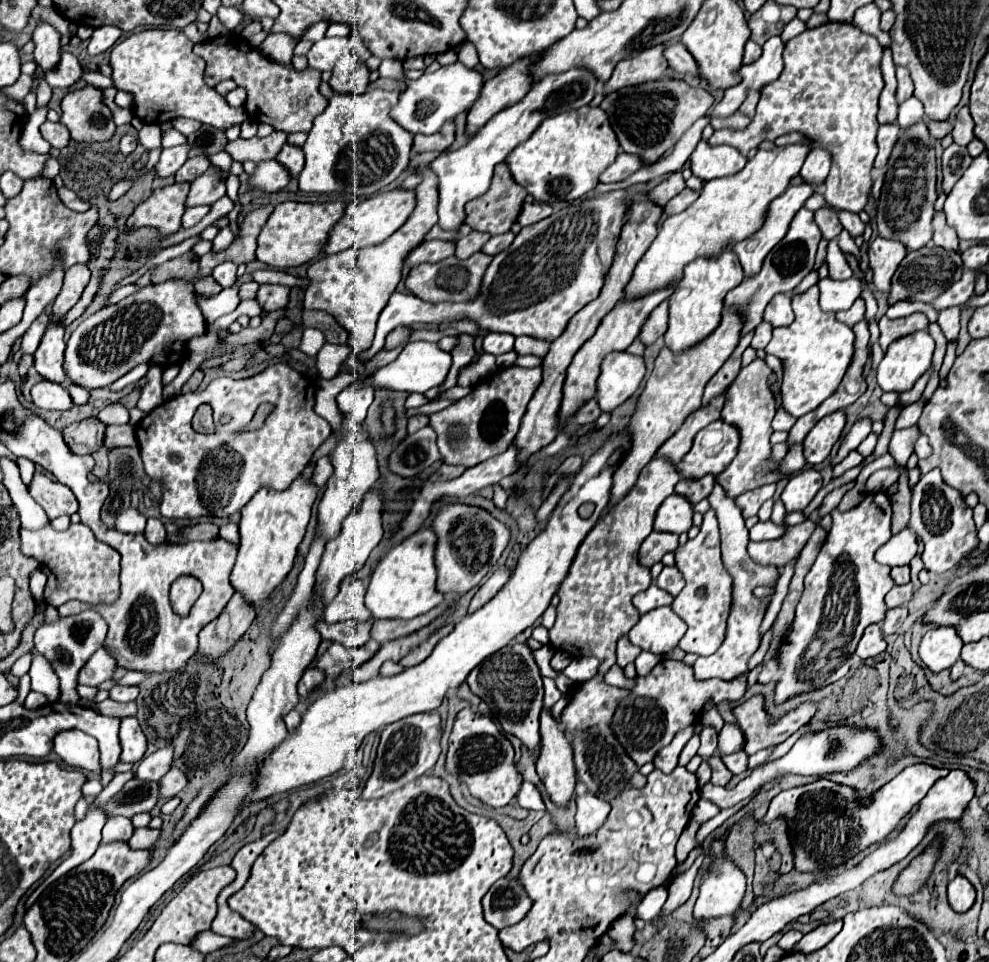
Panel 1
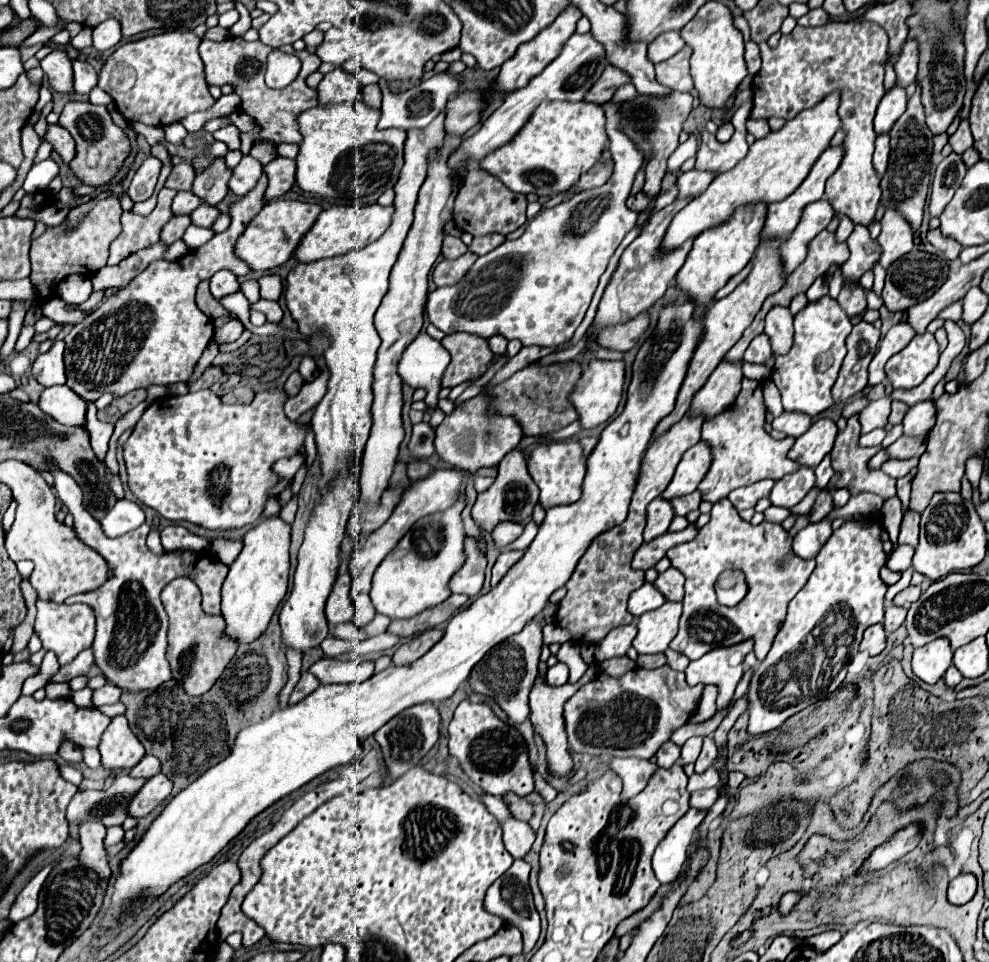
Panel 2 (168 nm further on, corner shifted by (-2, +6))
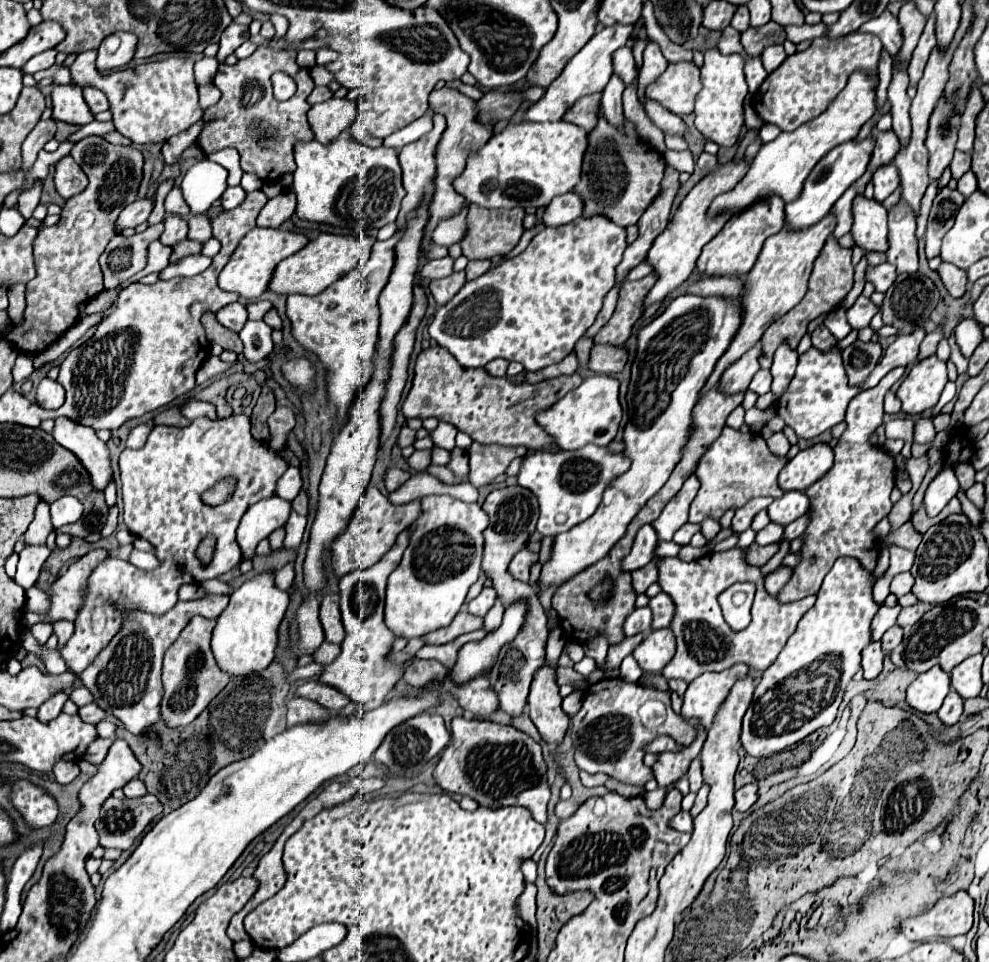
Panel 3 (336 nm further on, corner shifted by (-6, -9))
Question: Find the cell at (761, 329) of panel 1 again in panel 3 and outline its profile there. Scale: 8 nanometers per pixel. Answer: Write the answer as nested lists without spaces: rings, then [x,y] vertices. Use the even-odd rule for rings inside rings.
[[[760,369],[760,371],[754,375],[754,379],[752,379],[752,383],[750,383],[750,389],[752,389],[754,393],[758,393],[758,395],[764,395],[764,393],[770,391],[770,383],[772,383],[772,379],[770,379],[770,369]]]

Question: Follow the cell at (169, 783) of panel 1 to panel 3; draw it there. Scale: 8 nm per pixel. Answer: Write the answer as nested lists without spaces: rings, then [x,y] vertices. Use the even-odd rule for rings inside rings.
[[[150,793],[138,799],[108,797],[100,809],[100,819],[96,821],[100,845],[106,849],[128,849],[160,813],[162,803]]]

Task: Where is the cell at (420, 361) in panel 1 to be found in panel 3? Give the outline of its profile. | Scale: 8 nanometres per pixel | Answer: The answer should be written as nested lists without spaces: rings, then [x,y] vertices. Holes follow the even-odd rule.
[[[434,446],[431,450],[431,462],[435,465],[446,466],[450,461],[450,453]]]

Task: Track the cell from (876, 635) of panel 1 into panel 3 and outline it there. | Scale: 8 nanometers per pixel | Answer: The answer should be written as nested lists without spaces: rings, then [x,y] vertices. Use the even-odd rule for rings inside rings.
[[[880,641],[870,643],[862,651],[862,669],[864,669],[864,679],[876,679],[882,673],[882,661],[884,661],[884,651],[880,647]]]

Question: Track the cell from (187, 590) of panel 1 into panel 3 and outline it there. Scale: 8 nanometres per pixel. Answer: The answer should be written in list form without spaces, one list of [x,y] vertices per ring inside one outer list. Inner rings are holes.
[[[192,617],[190,623],[180,631],[178,639],[168,647],[164,655],[162,683],[164,683],[164,699],[162,699],[162,717],[168,727],[182,727],[192,723],[210,701],[226,687],[230,675],[226,675],[214,661],[210,651],[210,637],[216,621],[206,617]]]

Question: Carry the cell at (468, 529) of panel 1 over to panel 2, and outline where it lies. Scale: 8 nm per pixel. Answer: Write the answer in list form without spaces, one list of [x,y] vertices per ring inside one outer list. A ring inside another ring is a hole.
[[[472,538],[466,540],[466,564],[454,574],[454,580],[450,580],[450,588],[456,594],[466,596],[478,596],[484,584],[484,570],[486,570],[486,558],[478,552],[476,542]]]

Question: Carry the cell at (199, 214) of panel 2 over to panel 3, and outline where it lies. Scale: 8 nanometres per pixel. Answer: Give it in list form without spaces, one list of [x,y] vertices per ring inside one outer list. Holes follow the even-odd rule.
[[[184,239],[182,243],[178,243],[174,247],[174,253],[172,253],[172,261],[184,257],[184,255],[190,255],[190,253],[200,253],[202,251],[202,243],[200,241],[192,241],[192,239]]]

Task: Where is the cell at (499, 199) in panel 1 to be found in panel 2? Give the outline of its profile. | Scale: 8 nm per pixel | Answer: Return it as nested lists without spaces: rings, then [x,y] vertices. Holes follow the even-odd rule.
[[[474,168],[468,172],[468,176],[456,196],[454,222],[456,222],[458,230],[468,232],[472,236],[484,236],[484,234],[492,234],[492,232],[506,236],[526,222],[526,204],[528,204],[526,196],[514,194],[494,176],[482,172],[480,168]]]

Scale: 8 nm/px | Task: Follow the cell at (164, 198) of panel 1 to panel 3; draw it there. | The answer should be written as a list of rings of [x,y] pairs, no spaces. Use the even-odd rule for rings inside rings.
[[[164,221],[148,227],[142,233],[134,233],[130,241],[124,241],[126,239],[124,235],[116,235],[108,243],[106,251],[100,257],[106,289],[118,287],[122,281],[130,279],[132,275],[136,275],[146,267],[148,245],[162,235],[162,227],[164,227]]]

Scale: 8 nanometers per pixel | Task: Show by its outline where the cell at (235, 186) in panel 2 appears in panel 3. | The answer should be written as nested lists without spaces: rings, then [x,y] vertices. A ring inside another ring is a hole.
[[[238,185],[238,187],[228,187],[222,195],[222,207],[224,209],[234,209],[238,207],[238,203],[242,203],[242,199],[246,199],[246,191]]]

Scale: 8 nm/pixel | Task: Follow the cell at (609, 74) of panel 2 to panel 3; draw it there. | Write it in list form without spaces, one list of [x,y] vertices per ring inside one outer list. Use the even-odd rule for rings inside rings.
[[[594,93],[594,95],[588,95],[584,99],[578,99],[578,103],[574,103],[574,107],[570,107],[566,111],[564,121],[576,123],[576,125],[584,127],[586,131],[592,131],[598,125],[600,101],[602,101],[602,93]]]

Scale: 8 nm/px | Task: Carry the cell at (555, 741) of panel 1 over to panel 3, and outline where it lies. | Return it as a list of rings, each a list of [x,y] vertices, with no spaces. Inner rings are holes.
[[[544,665],[534,675],[528,695],[528,713],[532,723],[538,727],[542,739],[550,747],[562,745],[570,727],[570,717],[562,709],[562,697],[558,693],[554,667]]]

